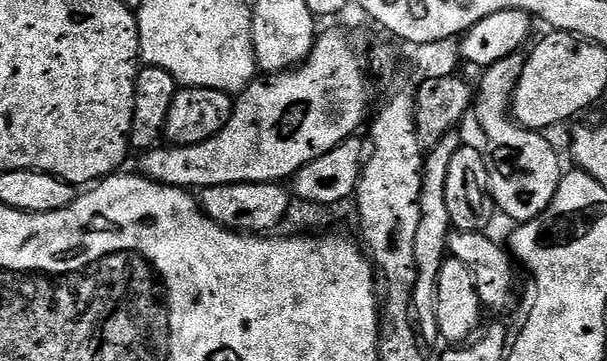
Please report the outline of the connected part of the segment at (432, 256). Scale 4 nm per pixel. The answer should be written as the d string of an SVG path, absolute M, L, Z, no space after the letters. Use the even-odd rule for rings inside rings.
M460 130L449 131L439 141L439 145L428 148L423 169L423 185L419 201L419 229L415 232L415 289L411 296L411 315L416 330L426 344L438 342L439 321L437 320L437 302L439 301L439 269L444 265L449 250L449 233L453 227L451 213L447 213L447 173L451 166L451 157L463 145ZM426 339L426 340L425 340Z

